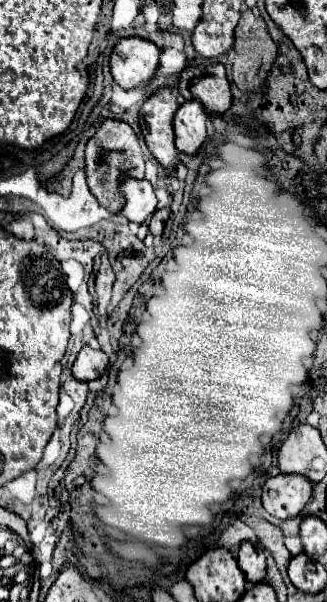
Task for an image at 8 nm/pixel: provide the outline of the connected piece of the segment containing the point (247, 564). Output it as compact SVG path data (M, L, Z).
M249 541L241 543L237 563L239 563L241 571L247 575L247 581L253 583L253 585L261 583L267 575L267 571L265 571L265 553Z

